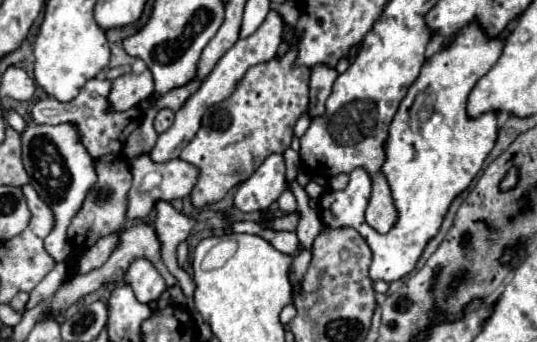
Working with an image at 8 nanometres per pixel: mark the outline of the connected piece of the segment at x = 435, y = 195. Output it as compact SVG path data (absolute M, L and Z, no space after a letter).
M471 23L455 35L455 39L449 47L443 47L429 61L425 61L419 77L409 87L405 99L399 105L399 111L395 113L395 117L389 125L389 135L385 141L385 161L381 167L381 173L385 175L385 179L391 187L391 193L395 199L395 211L397 211L395 227L391 227L389 233L381 235L365 221L365 209L367 209L369 195L371 195L371 175L363 167L357 167L355 171L351 171L351 179L345 189L329 191L329 193L325 191L319 197L317 211L321 215L321 221L327 227L333 227L333 229L335 227L353 227L361 233L361 237L371 247L373 263L369 269L369 277L373 281L381 279L385 283L391 283L391 281L405 277L407 273L411 273L415 269L427 241L437 235L451 201L471 185L475 175L481 171L483 161L491 153L495 139L497 139L497 115L485 113L479 119L469 119L465 113L465 105L467 105L467 97L469 97L471 89L475 87L475 83L497 63L501 49L503 49L503 37L491 39L483 33L481 27Z

